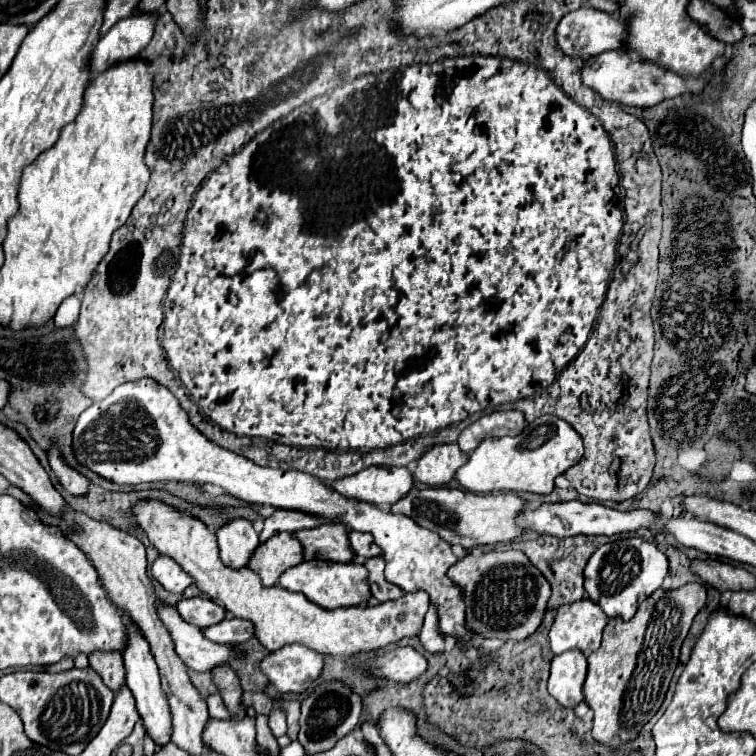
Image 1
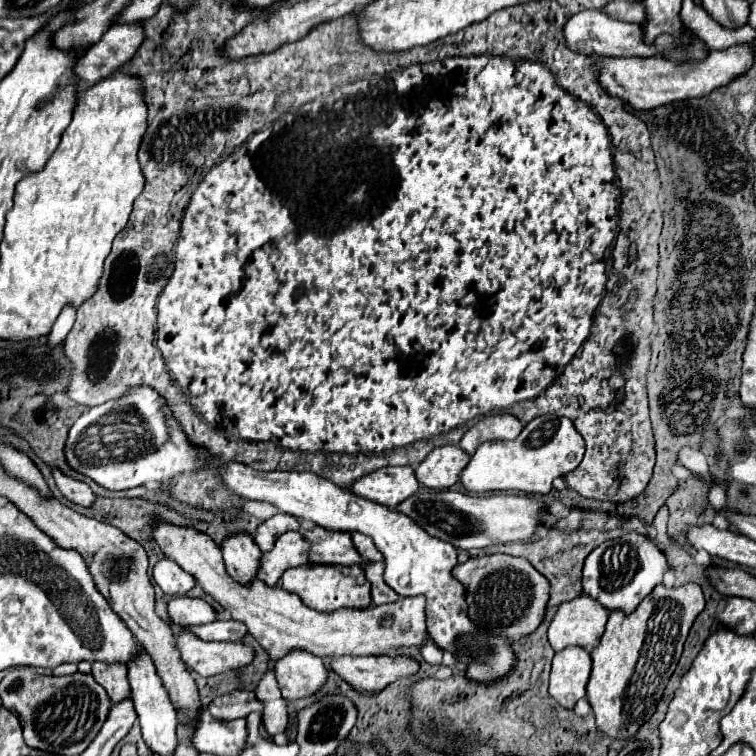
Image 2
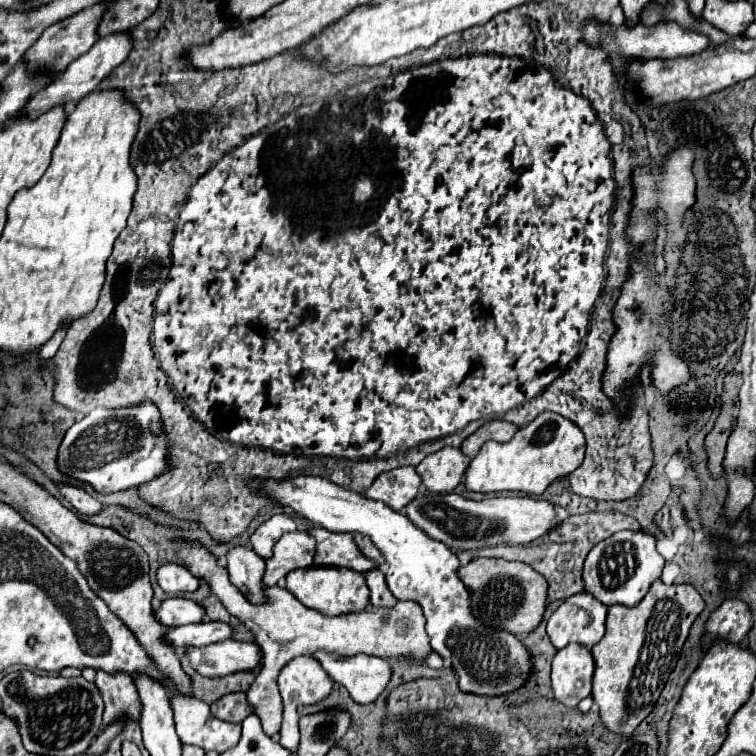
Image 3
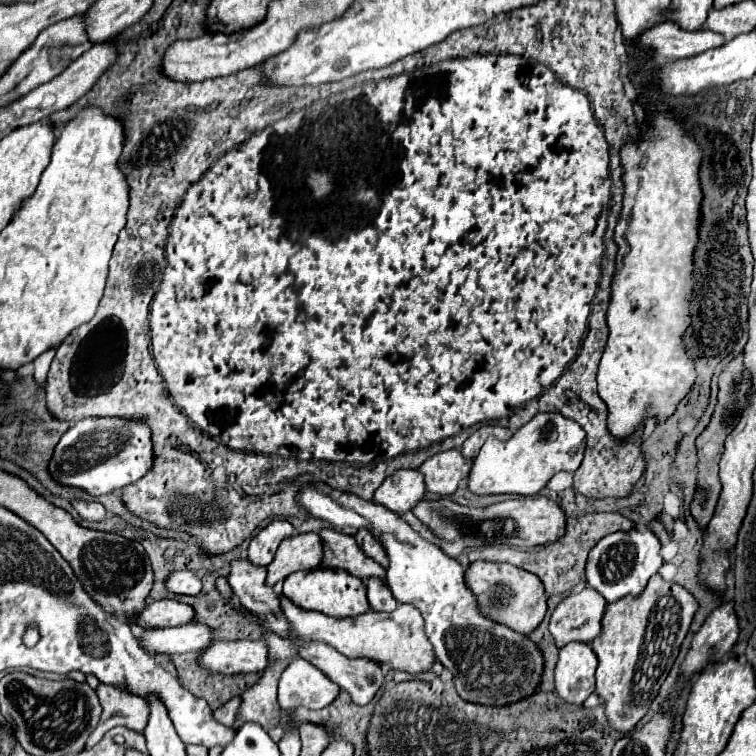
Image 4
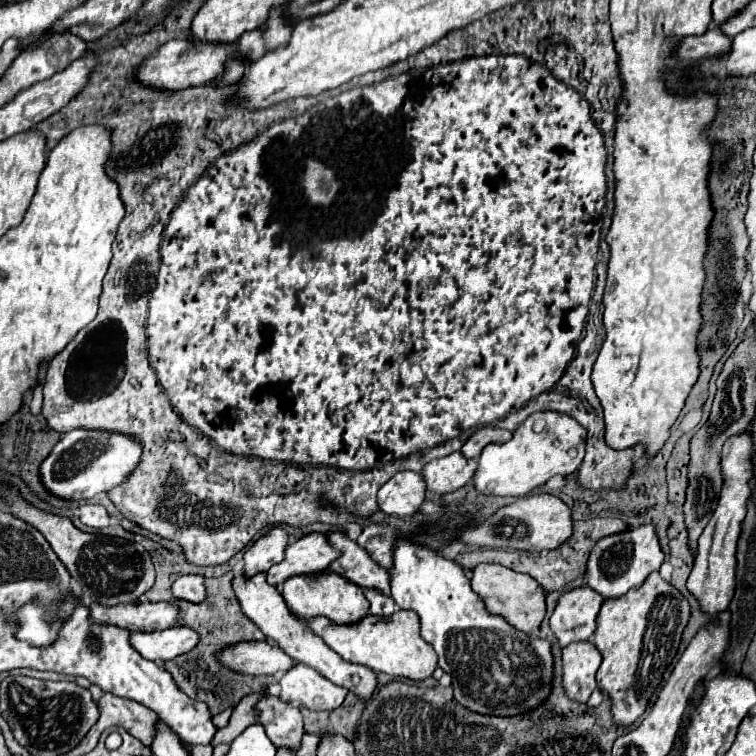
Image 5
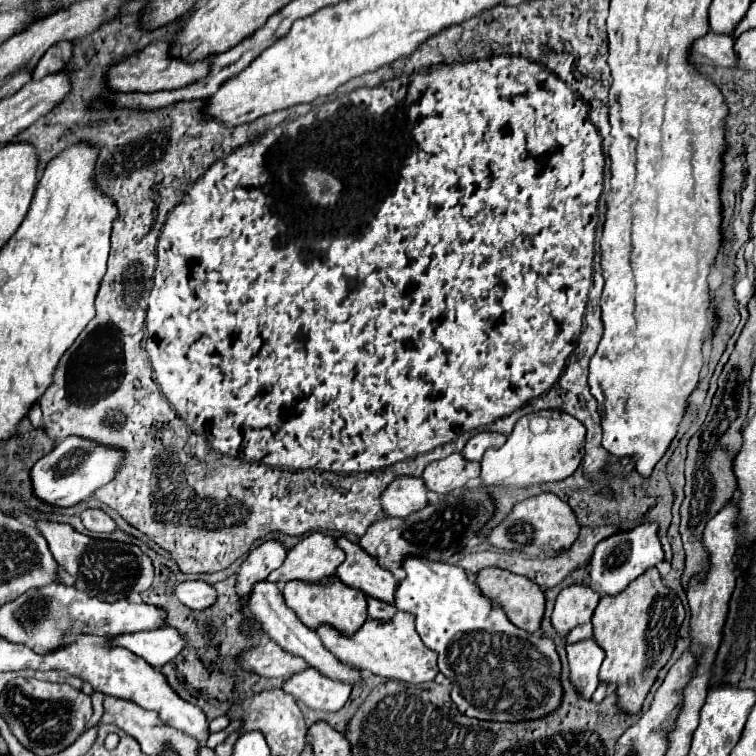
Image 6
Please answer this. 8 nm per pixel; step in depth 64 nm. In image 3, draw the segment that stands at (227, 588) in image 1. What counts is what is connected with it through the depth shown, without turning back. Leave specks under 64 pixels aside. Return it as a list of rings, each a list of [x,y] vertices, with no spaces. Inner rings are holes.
[[[176,540],[174,544],[178,548],[178,556],[186,562],[186,568],[194,576],[204,578],[210,584],[212,592],[216,592],[226,610],[232,612],[232,616],[236,616],[250,632],[254,632],[256,642],[264,652],[262,670],[254,680],[254,684],[250,686],[250,690],[246,692],[246,700],[248,706],[252,708],[252,714],[260,718],[262,728],[268,736],[280,732],[282,700],[278,694],[276,678],[284,668],[284,664],[288,664],[292,658],[312,654],[316,650],[328,650],[328,652],[338,652],[342,656],[370,654],[378,658],[394,658],[394,660],[404,658],[410,662],[424,664],[428,654],[432,652],[428,634],[424,630],[424,614],[420,612],[418,604],[398,602],[394,608],[370,608],[356,614],[342,614],[332,618],[306,608],[288,590],[274,586],[266,588],[268,604],[254,606],[248,604],[248,600],[244,600],[244,596],[236,586],[232,586],[228,572],[222,566],[218,566],[216,558],[206,548],[202,548],[196,542],[182,542],[182,540]]]

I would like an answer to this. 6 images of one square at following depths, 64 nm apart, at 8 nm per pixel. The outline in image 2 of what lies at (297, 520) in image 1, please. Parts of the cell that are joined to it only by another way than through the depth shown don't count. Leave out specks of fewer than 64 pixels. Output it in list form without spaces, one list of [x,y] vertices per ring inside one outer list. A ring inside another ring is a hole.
[[[276,514],[258,526],[258,530],[254,534],[254,542],[258,544],[260,552],[268,552],[274,546],[276,538],[288,530],[298,530],[296,518],[288,516],[288,514]]]

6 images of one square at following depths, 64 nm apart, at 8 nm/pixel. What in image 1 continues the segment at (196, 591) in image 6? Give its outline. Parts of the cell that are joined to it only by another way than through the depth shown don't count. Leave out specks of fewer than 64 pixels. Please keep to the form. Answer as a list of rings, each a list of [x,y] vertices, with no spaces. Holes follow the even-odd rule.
[[[166,556],[156,558],[156,562],[152,564],[152,576],[168,592],[184,592],[192,584],[192,578],[172,558]]]

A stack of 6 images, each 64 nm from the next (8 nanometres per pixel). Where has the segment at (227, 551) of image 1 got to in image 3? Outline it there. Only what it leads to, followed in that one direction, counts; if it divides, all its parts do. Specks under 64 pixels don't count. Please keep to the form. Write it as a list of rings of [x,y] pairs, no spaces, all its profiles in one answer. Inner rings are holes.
[[[236,546],[228,552],[228,574],[230,580],[240,592],[246,596],[252,604],[264,604],[266,598],[266,586],[262,582],[266,564],[252,552],[252,548]]]

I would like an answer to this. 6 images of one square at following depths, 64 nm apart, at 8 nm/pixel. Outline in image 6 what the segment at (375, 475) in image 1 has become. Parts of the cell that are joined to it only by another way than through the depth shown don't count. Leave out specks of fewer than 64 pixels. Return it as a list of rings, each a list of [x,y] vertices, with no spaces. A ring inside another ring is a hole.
[[[412,476],[396,478],[382,496],[382,506],[386,516],[396,516],[396,518],[406,518],[412,512],[422,510],[426,504],[428,498],[426,498],[424,480]]]

